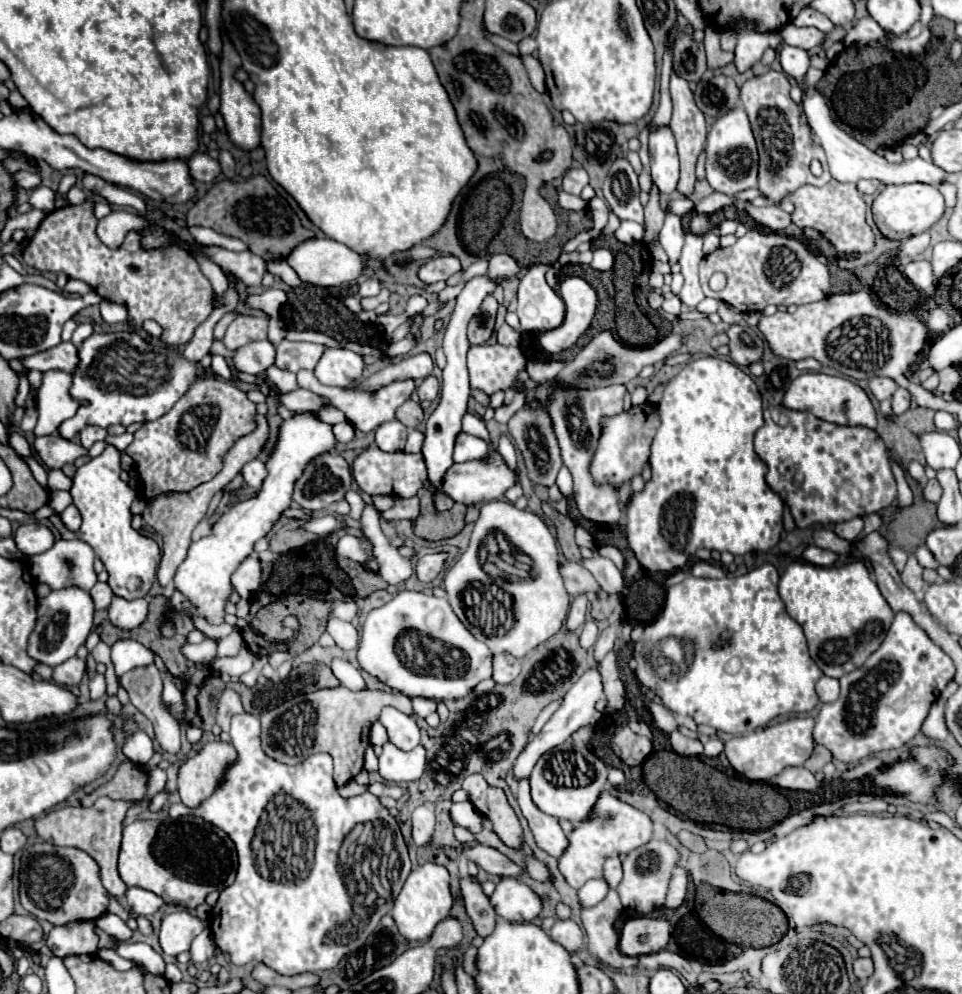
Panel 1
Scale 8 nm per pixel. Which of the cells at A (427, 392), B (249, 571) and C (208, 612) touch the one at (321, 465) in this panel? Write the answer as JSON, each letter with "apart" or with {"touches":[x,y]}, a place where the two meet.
{"A":"apart","B":"apart","C":{"touches":[304,470]}}

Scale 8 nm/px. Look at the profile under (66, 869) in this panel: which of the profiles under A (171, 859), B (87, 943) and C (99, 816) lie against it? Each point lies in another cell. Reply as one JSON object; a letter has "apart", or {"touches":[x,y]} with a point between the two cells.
{"A":"apart","B":{"touches":[72,921]},"C":{"touches":[87,854]}}

